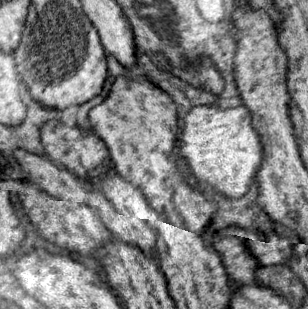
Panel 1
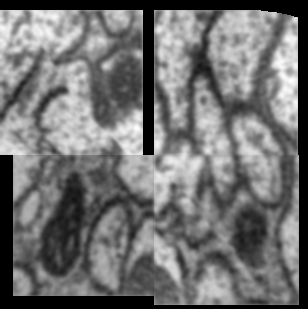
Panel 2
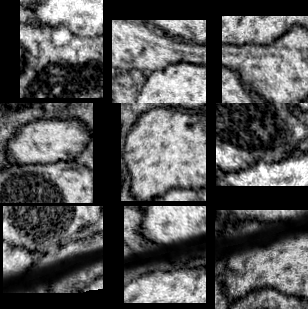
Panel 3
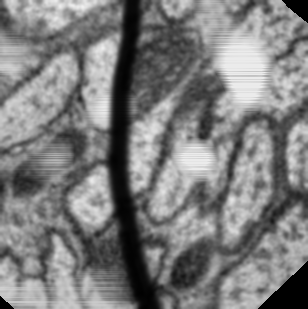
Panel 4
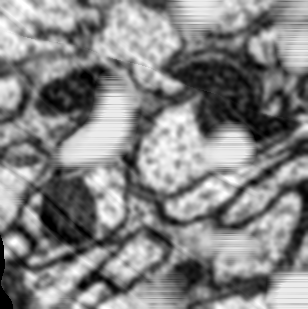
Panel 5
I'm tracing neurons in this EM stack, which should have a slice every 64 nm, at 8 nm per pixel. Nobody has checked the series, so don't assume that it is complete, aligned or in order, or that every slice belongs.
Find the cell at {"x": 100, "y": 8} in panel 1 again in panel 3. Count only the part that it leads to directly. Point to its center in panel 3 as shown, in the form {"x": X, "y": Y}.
{"x": 42, "y": 142}

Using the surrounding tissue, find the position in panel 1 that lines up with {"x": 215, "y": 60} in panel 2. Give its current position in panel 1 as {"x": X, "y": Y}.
{"x": 158, "y": 288}

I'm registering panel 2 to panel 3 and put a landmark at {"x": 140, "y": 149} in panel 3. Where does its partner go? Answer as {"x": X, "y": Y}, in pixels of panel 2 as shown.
{"x": 148, "y": 178}

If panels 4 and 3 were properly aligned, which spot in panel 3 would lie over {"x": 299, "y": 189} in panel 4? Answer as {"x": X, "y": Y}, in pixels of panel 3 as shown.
{"x": 237, "y": 272}

